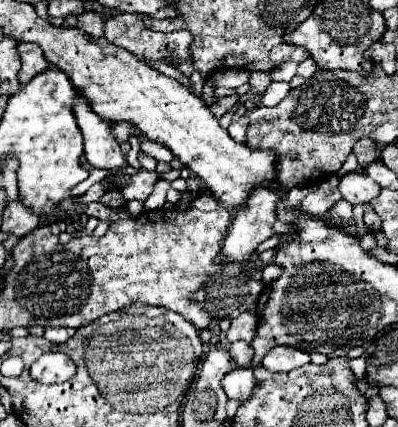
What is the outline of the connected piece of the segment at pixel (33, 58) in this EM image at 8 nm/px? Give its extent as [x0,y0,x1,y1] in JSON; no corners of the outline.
[18,44,48,84]

